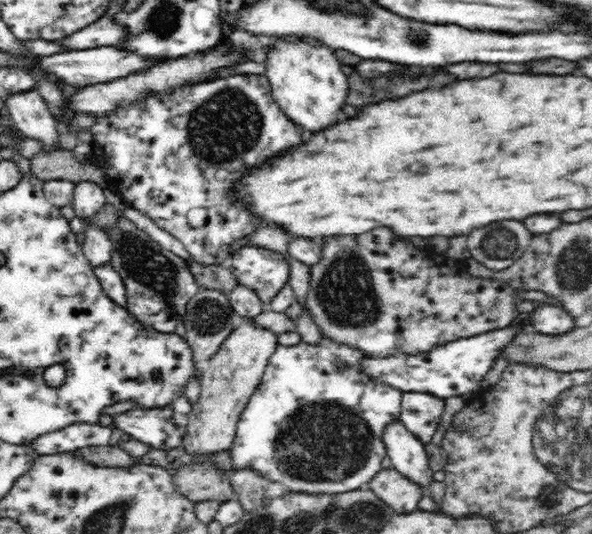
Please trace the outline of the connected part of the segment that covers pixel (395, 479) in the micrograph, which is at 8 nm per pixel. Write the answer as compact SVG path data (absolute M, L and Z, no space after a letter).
M394 468L382 469L370 480L369 486L384 504L398 514L416 511L416 505L424 495L423 490Z

